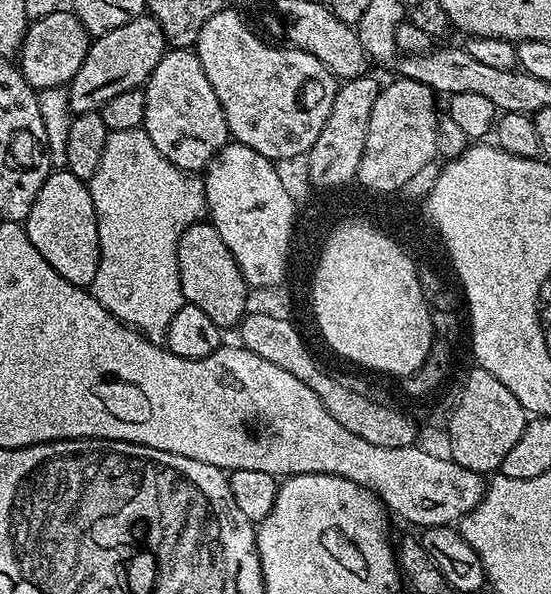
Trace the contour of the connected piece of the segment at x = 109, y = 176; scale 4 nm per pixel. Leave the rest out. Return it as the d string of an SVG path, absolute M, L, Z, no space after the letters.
M143 129L110 131L107 137L107 145L103 145L103 157L99 157L99 169L95 169L95 177L91 177L87 182L91 193L91 201L95 205L97 228L99 229L99 269L95 273L91 294L97 298L99 305L103 305L103 309L107 309L107 313L111 313L126 327L131 327L134 331L140 331L146 339L152 341L164 340L175 313L178 313L181 307L186 304L181 288L181 278L179 277L177 246L179 245L179 239L183 237L183 233L188 227L193 223L200 223L206 218L205 184L196 174L180 171L178 167L171 165L171 161L167 161L167 157L163 157L163 153L159 153L159 149L155 149L151 137L147 137L147 133Z

